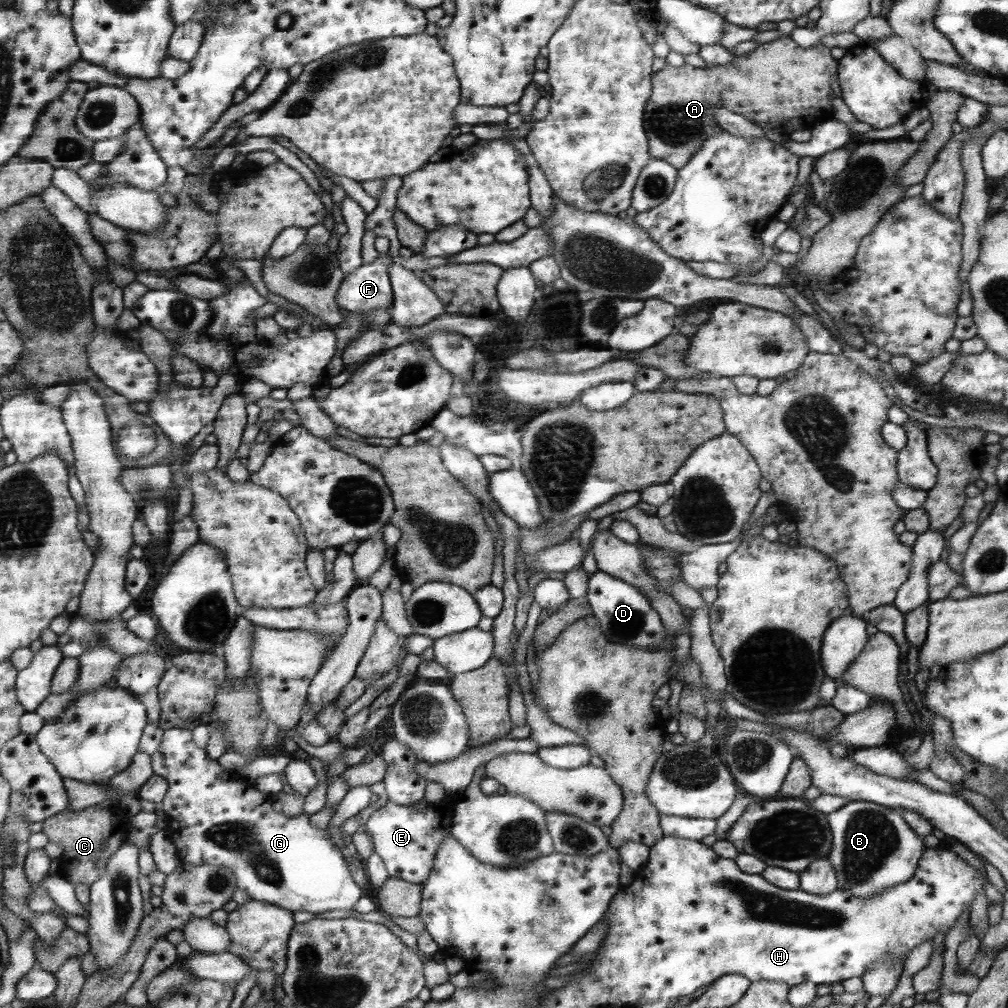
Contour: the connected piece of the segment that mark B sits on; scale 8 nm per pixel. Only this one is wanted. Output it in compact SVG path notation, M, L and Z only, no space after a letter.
M853 801L828 815L832 831L831 852L827 854L841 890L870 897L881 890L907 882L916 873L924 854L921 838L902 820L900 813L867 801Z

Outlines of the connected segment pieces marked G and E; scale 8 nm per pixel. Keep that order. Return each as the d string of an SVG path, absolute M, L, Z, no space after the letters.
M181 727L164 730L161 743L157 751L150 758L152 760L153 774L159 776L159 778L163 778L168 783L167 796L160 803L160 808L165 813L168 837L176 848L175 852L180 862L194 865L223 865L224 867L229 867L229 870L235 876L237 890L243 890L253 900L280 906L290 913L303 910L303 912L310 912L315 915L319 912L329 912L329 910L352 910L356 902L361 898L361 890L352 880L346 859L328 837L327 831L310 825L309 816L303 813L295 818L289 819L288 816L283 816L281 812L274 810L272 800L265 794L255 791L253 784L239 780L236 772L225 771L215 759L209 759L207 752L196 746L190 730L183 730Z
M463 792L447 794L437 804L422 799L415 804L397 806L389 802L375 810L365 824L374 851L385 865L388 877L421 886L427 881L436 860L438 846L450 835L454 806L464 800Z

